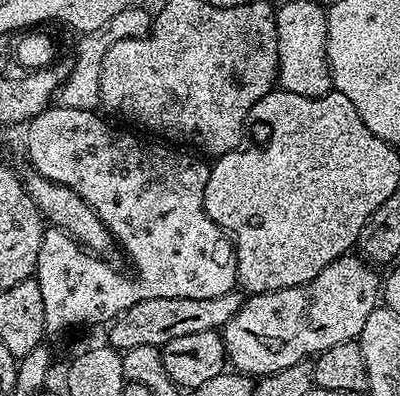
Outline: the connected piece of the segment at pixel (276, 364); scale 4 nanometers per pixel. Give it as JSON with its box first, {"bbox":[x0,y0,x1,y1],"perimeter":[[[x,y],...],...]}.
{"bbox":[221,255,381,378],"perimeter":[[[344,255],[329,263],[329,267],[325,267],[325,271],[321,271],[321,275],[313,278],[308,285],[248,296],[237,315],[233,315],[233,319],[229,319],[221,330],[228,362],[238,372],[256,378],[268,377],[270,373],[285,371],[285,367],[314,358],[329,347],[337,347],[337,343],[356,340],[365,327],[365,319],[369,319],[381,301],[380,274],[375,274],[370,264],[363,264],[367,263],[362,256]]]}

